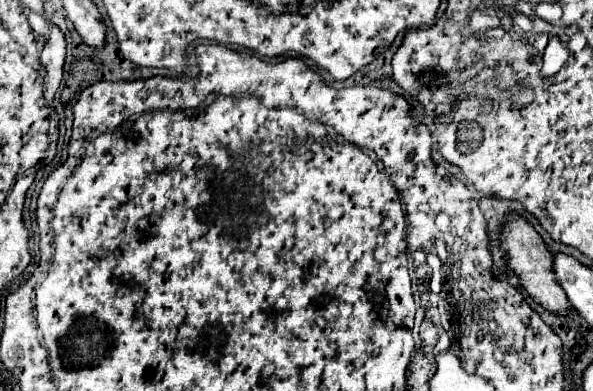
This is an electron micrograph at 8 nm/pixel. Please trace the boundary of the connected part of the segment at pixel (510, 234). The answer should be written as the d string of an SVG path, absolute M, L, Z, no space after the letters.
M516 214L508 216L508 222L502 228L502 248L508 252L508 264L522 280L522 286L538 304L542 304L552 314L568 314L568 310L572 310L572 304L566 300L568 296L564 294L562 286L556 282L552 270L552 252L546 248L540 234L526 220L522 220Z

